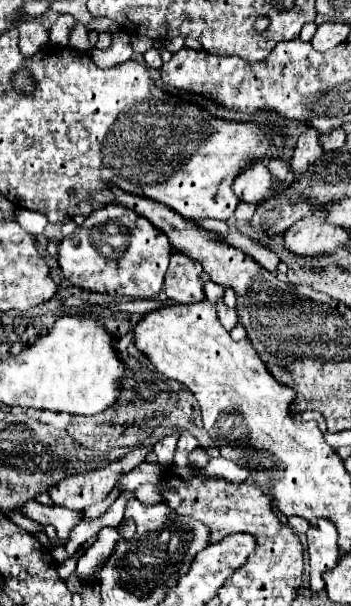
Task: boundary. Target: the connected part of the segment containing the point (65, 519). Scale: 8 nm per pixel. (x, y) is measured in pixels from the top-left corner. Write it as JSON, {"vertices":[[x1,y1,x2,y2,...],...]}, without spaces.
{"vertices":[[28,502,22,506,24,514,28,518,36,518,40,526,54,526,58,532,58,540,65,543,68,534,72,532,72,528,82,520,82,512,80,510,66,510,62,506,44,506,40,502]]}

